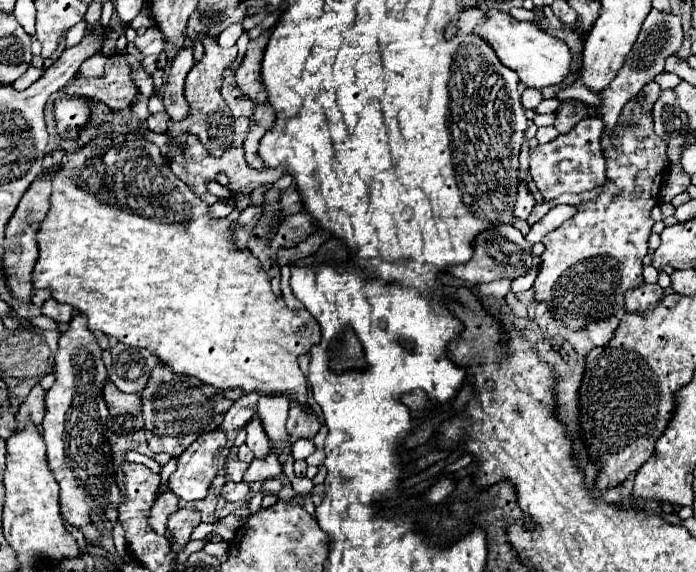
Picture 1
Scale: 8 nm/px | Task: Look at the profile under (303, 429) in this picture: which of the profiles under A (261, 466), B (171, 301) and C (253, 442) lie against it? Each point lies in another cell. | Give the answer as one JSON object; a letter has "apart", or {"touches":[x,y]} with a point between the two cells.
{"A":"apart","B":{"touches":[299,402]},"C":"apart"}

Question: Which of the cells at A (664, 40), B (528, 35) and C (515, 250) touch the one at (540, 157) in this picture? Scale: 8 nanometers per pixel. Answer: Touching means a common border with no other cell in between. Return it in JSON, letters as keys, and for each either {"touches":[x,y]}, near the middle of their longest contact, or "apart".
{"A":{"touches":[603,123]},"B":"apart","C":"apart"}

